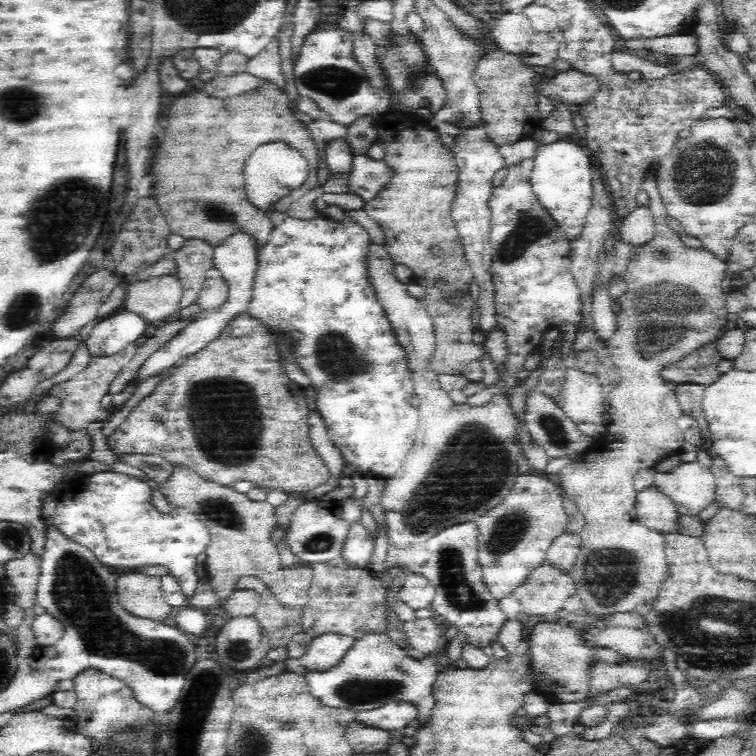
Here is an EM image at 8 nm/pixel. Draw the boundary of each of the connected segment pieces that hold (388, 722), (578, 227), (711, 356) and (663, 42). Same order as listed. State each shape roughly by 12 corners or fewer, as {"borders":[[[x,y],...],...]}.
{"borders":[[[408,700],[360,708],[356,722],[398,734],[418,718]],[[540,144],[532,188],[574,242],[592,208],[594,158]],[[710,342],[662,370],[666,382],[714,384],[724,356]],[[696,34],[634,40],[632,48],[648,48],[664,56],[696,56]]]}

